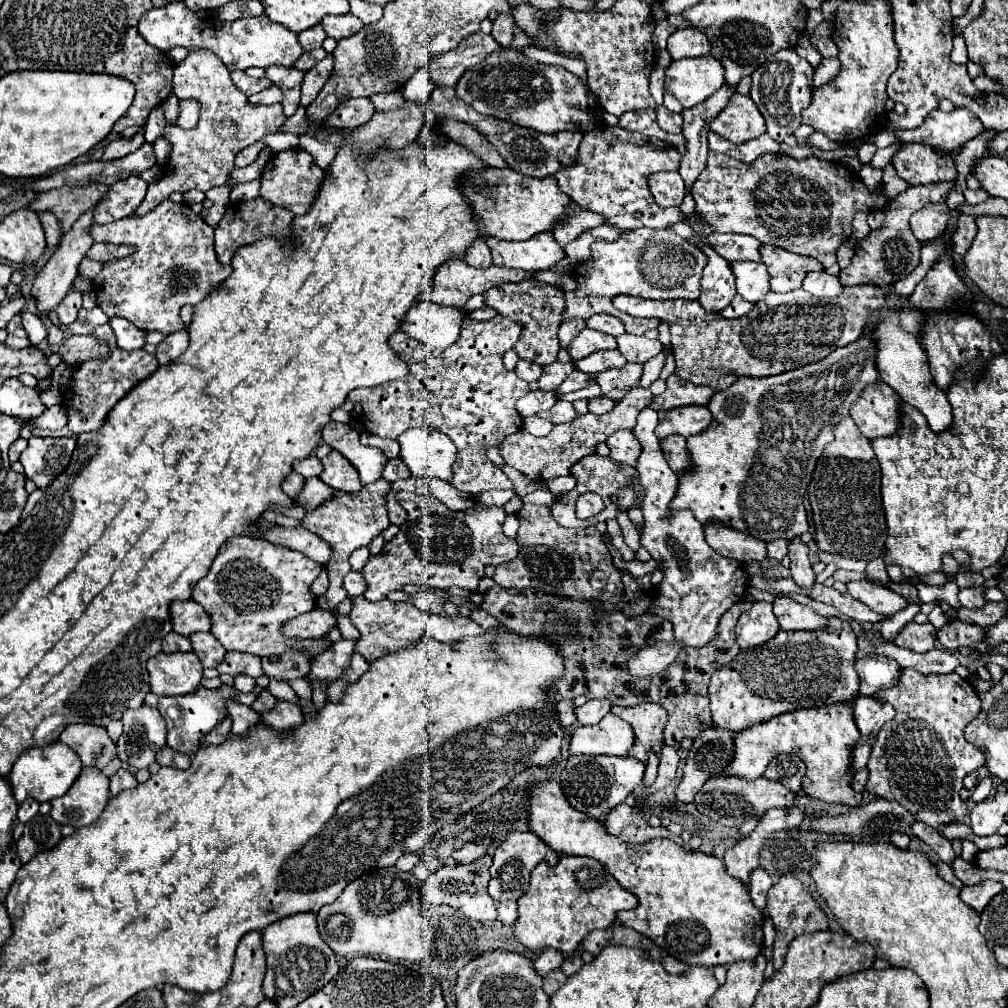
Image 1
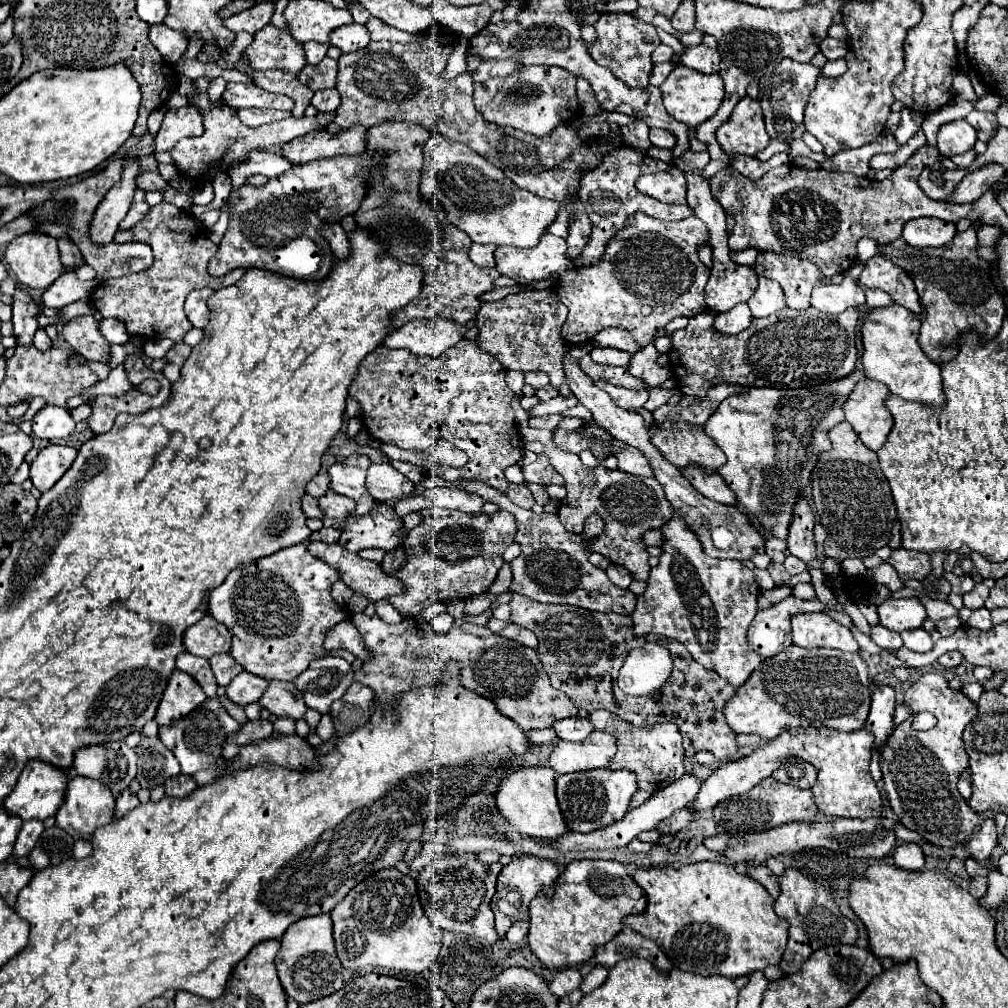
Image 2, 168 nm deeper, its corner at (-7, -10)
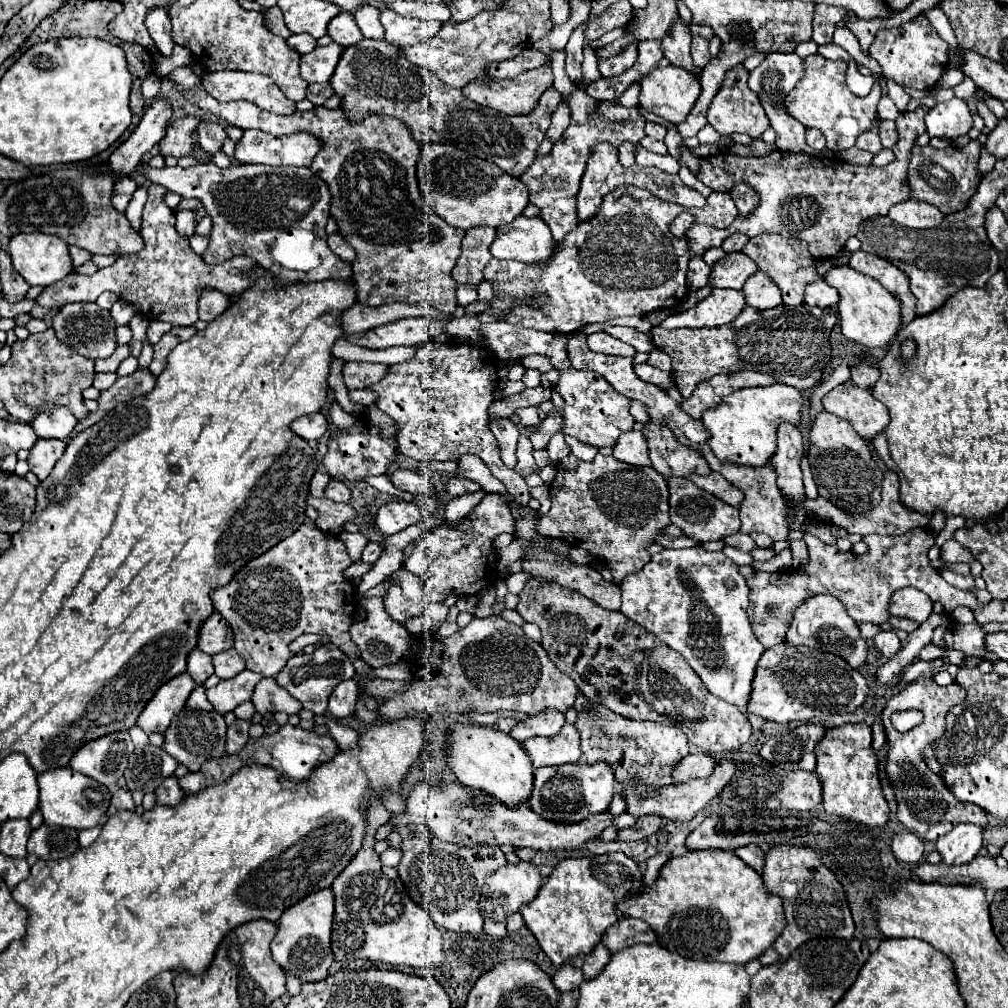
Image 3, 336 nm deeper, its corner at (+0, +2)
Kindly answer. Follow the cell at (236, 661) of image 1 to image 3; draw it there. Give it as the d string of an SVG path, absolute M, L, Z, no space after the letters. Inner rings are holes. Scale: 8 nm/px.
M244 671L238 677L220 681L216 687L206 689L208 701L214 705L214 711L218 711L220 715L226 715L230 711L234 711L240 703L250 701L256 683L262 679L260 673L254 671Z

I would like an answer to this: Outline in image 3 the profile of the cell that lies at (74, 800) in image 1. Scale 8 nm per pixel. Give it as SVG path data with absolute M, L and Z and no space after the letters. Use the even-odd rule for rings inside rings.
M50 769L36 777L40 787L40 813L44 817L44 825L58 825L58 827L72 827L72 829L88 829L96 827L110 805L110 791L106 785L66 769Z

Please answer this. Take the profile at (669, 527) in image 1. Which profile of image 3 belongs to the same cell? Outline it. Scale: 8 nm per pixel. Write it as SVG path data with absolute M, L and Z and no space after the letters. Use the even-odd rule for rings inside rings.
M700 545L690 549L666 549L652 555L650 563L638 573L626 577L620 589L620 611L626 617L678 651L712 695L746 711L754 671L766 647L758 643L750 629L746 615L748 585L738 573L736 563L722 551L710 553ZM728 583L744 585L728 587Z

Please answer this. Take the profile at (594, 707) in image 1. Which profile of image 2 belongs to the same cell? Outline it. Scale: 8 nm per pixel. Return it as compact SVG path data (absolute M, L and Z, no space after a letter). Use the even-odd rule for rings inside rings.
M569 717L557 721L553 727L561 739L569 739L569 741L583 741L585 737L589 737L589 733L595 731L589 717Z

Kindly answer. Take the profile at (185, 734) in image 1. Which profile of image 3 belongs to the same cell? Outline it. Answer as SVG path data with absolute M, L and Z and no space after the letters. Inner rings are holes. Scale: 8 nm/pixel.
M196 687L186 701L184 711L174 717L168 731L164 733L162 749L170 753L178 763L186 765L188 771L198 771L202 763L210 759L222 759L226 755L226 723L220 713L214 713L214 707L206 699L204 687Z

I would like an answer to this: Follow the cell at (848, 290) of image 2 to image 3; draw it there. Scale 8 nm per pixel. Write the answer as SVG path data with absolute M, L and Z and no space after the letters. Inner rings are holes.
M816 281L816 283L810 283L806 287L806 305L810 307L820 307L820 309L826 309L826 307L834 307L838 303L838 291L834 291L834 287L826 285L826 281Z

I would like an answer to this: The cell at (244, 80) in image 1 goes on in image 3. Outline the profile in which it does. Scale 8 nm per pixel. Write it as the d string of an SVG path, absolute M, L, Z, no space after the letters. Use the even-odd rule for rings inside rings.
M222 71L222 73L206 73L202 77L202 87L208 95L218 99L220 103L228 101L250 101L260 109L270 113L290 115L296 109L296 103L290 101L280 87L260 73L244 73L244 71Z

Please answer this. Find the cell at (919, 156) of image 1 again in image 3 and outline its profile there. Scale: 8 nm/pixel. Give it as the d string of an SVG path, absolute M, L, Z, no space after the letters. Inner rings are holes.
M970 141L966 147L946 147L946 149L932 149L926 147L914 147L912 159L908 165L908 185L910 185L910 197L922 199L942 211L942 215L956 213L968 205L972 195L976 193L982 173L978 171L978 157L980 157L980 143ZM938 167L944 169L946 175L940 177Z

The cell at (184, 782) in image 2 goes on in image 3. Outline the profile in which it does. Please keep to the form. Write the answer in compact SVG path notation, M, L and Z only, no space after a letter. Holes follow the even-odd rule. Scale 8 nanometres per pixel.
M170 777L156 789L156 803L158 805L178 805L184 799L182 789L178 789L178 779Z

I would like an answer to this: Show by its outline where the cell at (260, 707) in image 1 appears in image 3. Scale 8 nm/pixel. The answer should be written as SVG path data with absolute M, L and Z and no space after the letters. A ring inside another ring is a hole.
M236 719L228 727L228 739L226 739L228 753L238 753L248 743L248 729L250 729L250 721L240 721L240 719Z

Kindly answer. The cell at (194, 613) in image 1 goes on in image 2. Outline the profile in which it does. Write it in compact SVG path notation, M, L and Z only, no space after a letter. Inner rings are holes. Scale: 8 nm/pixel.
M205 615L201 621L191 625L185 631L183 645L189 653L209 659L215 653L227 653L231 645L231 633L225 625L215 621L211 615Z

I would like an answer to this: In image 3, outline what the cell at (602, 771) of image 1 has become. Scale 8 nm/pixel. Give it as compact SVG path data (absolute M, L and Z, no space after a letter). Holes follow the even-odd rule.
M568 763L558 767L540 767L534 771L534 787L528 797L528 807L554 823L580 823L590 815L606 811L614 797L614 785L614 771L610 771L610 765L606 763Z

